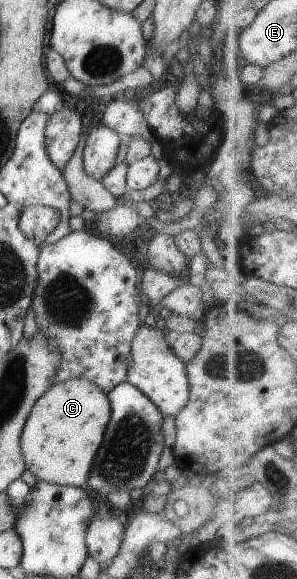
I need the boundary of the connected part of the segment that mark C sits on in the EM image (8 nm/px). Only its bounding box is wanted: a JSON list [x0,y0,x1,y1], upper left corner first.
[19,379,109,486]

